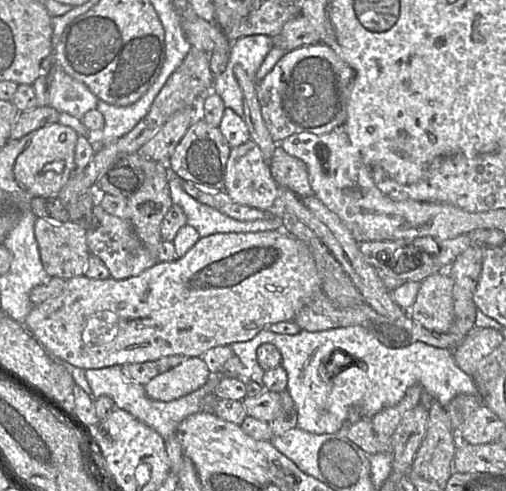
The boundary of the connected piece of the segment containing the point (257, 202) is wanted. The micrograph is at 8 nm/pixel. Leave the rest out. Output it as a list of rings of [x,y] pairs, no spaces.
[[[253,140],[231,148],[225,171],[224,191],[234,202],[260,210],[273,210],[278,204],[280,187],[271,175],[269,163]]]

